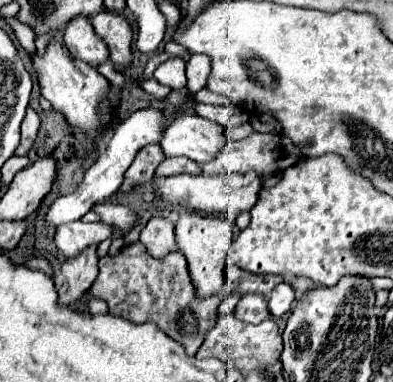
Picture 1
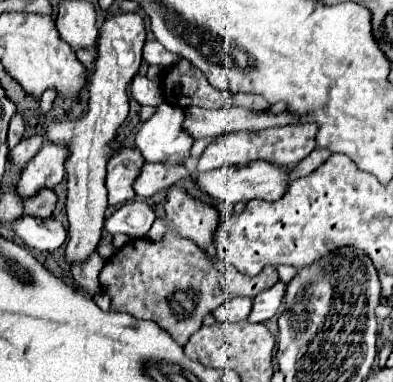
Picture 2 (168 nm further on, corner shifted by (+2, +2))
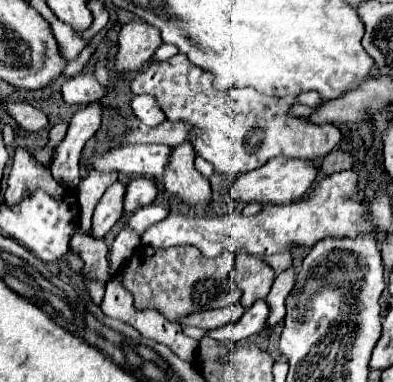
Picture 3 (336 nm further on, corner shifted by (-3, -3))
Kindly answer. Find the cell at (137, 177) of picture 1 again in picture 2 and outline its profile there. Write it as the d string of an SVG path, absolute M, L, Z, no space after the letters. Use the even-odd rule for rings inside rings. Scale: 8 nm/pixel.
M122 146L108 162L108 176L106 176L106 188L108 188L108 202L112 206L128 202L136 196L134 182L136 174L140 174L146 160L142 158L140 150Z

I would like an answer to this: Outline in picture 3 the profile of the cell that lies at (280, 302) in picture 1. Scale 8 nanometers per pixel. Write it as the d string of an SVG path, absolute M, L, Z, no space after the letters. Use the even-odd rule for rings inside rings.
M257 301L253 307L245 309L245 313L237 321L233 321L229 325L223 325L219 329L207 331L207 337L215 339L215 341L219 341L223 345L233 345L233 343L245 341L245 339L249 339L251 335L259 333L265 327L267 315L269 315L267 303Z

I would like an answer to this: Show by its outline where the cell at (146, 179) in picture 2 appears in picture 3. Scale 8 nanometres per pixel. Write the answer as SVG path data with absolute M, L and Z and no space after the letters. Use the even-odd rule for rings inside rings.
M139 177L139 179L129 181L127 185L129 187L125 189L125 197L123 197L123 211L125 213L133 213L139 207L145 207L145 205L151 205L153 203L153 199L157 195L157 187L155 187L155 181L153 179Z

